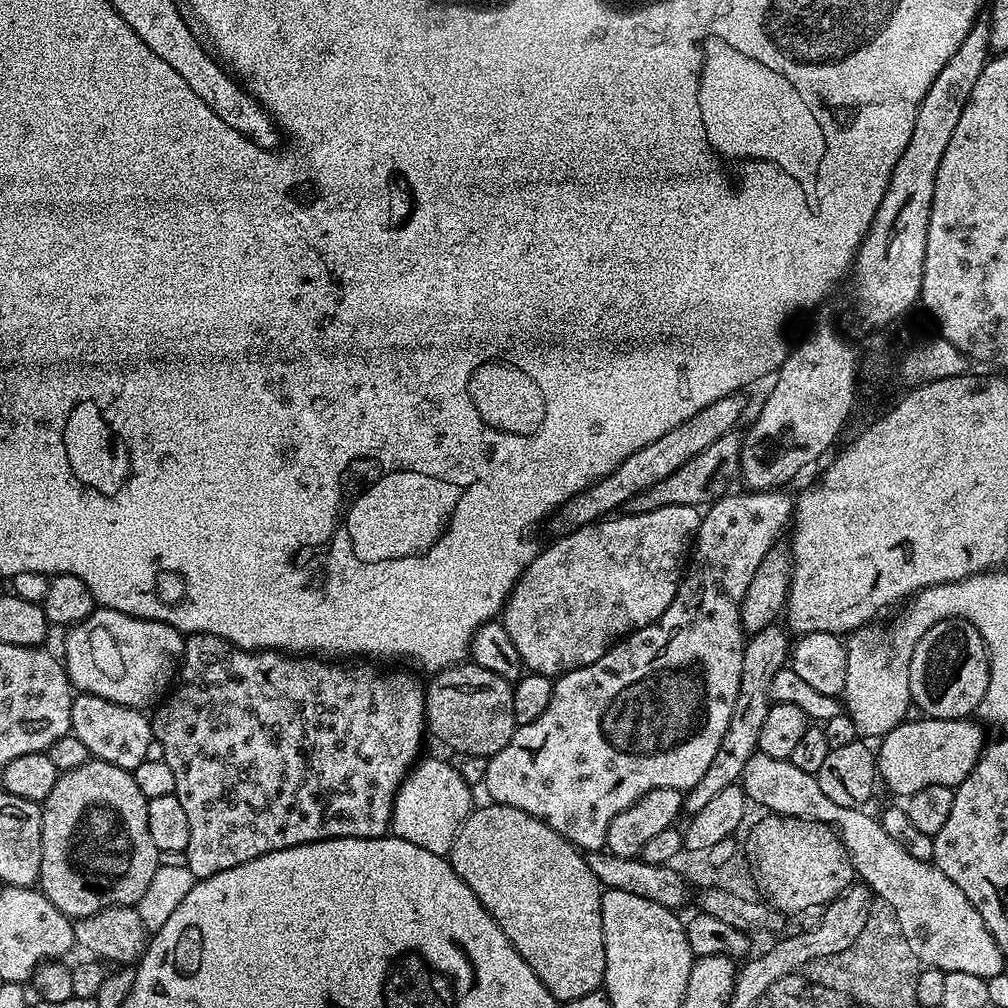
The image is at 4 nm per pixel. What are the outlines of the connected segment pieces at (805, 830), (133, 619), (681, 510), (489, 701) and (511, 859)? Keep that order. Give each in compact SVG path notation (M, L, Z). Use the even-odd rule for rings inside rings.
M764 814L748 832L748 864L752 867L752 876L756 879L757 886L760 887L759 895L773 908L778 908L785 914L826 906L854 880L852 860L839 835L827 824L819 824L817 820L803 820L797 816Z
M97 607L81 624L71 625L67 632L62 663L68 670L68 680L73 689L80 694L106 698L127 708L151 709L157 703L156 696L163 697L177 679L178 669L184 659L185 633L166 622L122 614L113 608Z
M662 506L658 510L649 512L633 512L631 514L616 514L611 518L597 520L595 524L587 524L581 528L576 528L572 532L563 533L548 549L537 551L534 562L522 573L519 580L512 588L508 600L504 603L502 613L502 623L506 626L506 634L510 634L518 654L522 654L522 662L528 672L537 672L543 676L563 676L566 672L572 672L582 666L590 666L602 658L612 649L613 644L621 641L626 636L632 635L640 628L650 626L674 602L674 594L678 590L682 579L682 573L686 568L686 561L694 547L696 533L700 531L701 509L694 506Z
M471 662L452 664L435 673L426 684L424 714L426 728L438 739L444 740L453 753L465 752L475 756L493 756L506 746L508 736L518 725L514 718L512 684L506 678L482 670L482 666ZM493 732L496 736L484 736ZM504 732L504 733L503 733ZM501 735L501 736L500 736Z
M488 802L485 805L485 808L473 807L472 813L468 815L466 822L458 830L450 853L452 869L456 871L458 878L462 878L462 882L466 882L466 886L470 886L470 890L474 890L474 898L478 898L478 902L482 902L482 906L488 911L490 918L494 918L494 922L498 922L502 934L506 934L506 938L510 938L514 950L518 950L518 954L522 954L526 966L530 966L530 970L534 970L534 974L538 974L542 986L546 986L546 990L550 990L550 994L555 1000L563 1002L582 998L582 994L601 991L606 970L606 946L602 934L602 906L600 905L602 885L594 874L594 870L590 870L587 855L562 834L558 834L553 828L546 826L546 822L526 814L526 810L518 810L514 806L495 802Z

